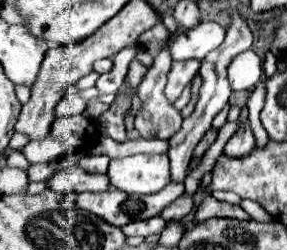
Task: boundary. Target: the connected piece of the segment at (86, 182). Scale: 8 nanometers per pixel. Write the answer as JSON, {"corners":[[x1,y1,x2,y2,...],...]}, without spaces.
{"corners":[[76,166,64,168,54,172,48,180,46,186,52,192,60,192,60,194,80,194,80,192,104,192,108,190,108,178,106,176,96,176,96,174,88,174,82,172]]}

